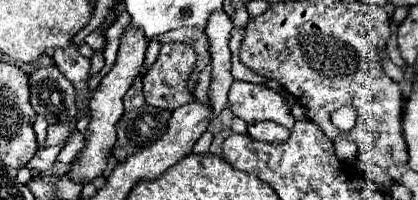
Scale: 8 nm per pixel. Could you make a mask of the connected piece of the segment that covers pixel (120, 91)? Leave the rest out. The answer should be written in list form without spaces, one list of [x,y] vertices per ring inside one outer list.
[[[126,27],[122,37],[120,37],[120,47],[118,47],[118,55],[116,55],[116,63],[112,65],[112,69],[102,77],[96,93],[90,99],[90,123],[88,123],[88,131],[86,131],[86,147],[80,153],[78,161],[74,161],[70,165],[70,177],[76,183],[88,183],[94,177],[98,177],[104,169],[106,169],[106,159],[116,143],[116,123],[124,113],[124,105],[122,105],[122,97],[126,95],[126,91],[130,89],[132,81],[138,77],[142,65],[144,65],[144,53],[148,47],[150,39],[144,37],[144,33],[138,33],[138,29],[130,29]]]

